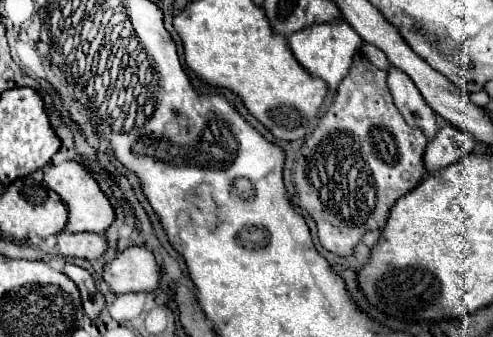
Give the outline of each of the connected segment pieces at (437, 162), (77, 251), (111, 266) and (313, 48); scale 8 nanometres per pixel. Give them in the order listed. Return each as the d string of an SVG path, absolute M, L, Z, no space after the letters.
M442 125L436 131L436 137L426 145L424 153L426 171L434 173L436 169L462 159L472 149L474 137L470 133L466 133L464 129L456 129L454 125Z
M66 233L58 235L58 249L62 257L98 259L108 247L106 233Z
M134 245L104 267L104 281L116 295L154 291L160 283L160 265L148 247Z
M334 21L332 25L308 25L308 29L300 29L300 33L292 33L292 37L288 37L288 43L300 65L312 75L324 79L328 83L330 93L334 93L340 81L350 71L352 57L360 51L362 39L346 21Z

